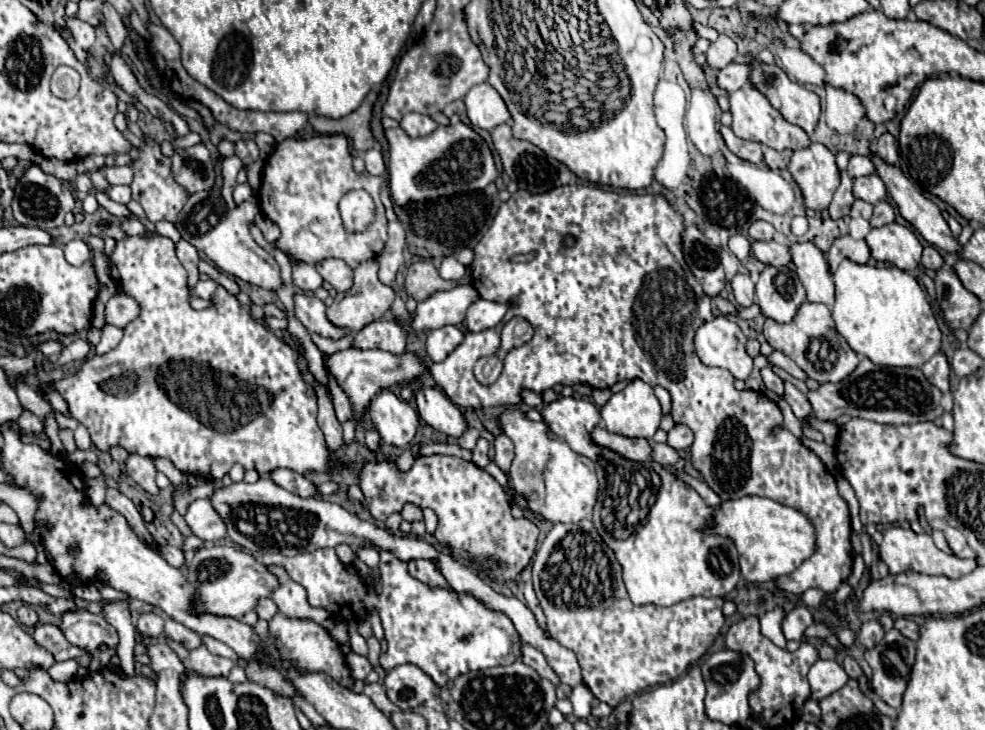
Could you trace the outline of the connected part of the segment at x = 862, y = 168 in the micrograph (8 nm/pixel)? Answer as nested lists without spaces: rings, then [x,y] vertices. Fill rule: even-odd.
[[[852,155],[850,157],[850,163],[848,163],[848,175],[852,179],[856,177],[866,177],[866,175],[872,175],[876,171],[874,163],[868,159],[868,157],[862,157],[862,155]]]

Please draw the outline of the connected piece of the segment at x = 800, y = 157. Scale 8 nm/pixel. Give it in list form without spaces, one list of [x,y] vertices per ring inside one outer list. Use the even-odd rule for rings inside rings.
[[[810,143],[802,151],[794,151],[788,171],[798,183],[806,209],[824,211],[840,183],[834,153],[822,143]]]

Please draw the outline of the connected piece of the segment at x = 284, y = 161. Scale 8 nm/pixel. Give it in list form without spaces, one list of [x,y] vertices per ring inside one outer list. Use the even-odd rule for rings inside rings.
[[[314,135],[300,141],[284,139],[274,147],[264,167],[266,177],[256,195],[262,215],[280,227],[280,237],[272,243],[276,249],[282,249],[288,257],[308,265],[316,265],[324,259],[342,259],[350,269],[356,269],[362,261],[380,255],[386,243],[386,217],[378,199],[382,179],[368,173],[354,173],[346,137]],[[352,189],[364,189],[372,195],[376,203],[376,231],[344,231],[338,201]]]

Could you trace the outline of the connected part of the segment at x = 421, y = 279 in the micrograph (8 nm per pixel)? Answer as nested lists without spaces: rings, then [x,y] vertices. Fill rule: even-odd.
[[[420,260],[411,264],[407,269],[405,290],[416,301],[424,301],[424,299],[428,299],[428,295],[432,295],[436,291],[448,291],[454,285],[458,285],[458,283],[444,281],[438,275],[438,269],[431,261]]]

